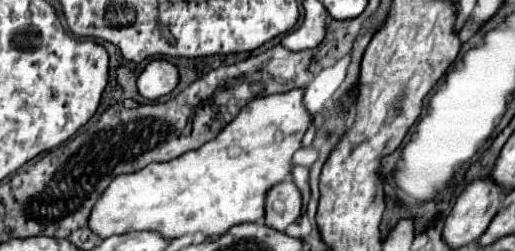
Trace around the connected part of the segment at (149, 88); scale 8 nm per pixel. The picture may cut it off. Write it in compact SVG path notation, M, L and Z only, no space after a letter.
M166 59L150 61L138 77L138 91L142 97L154 101L168 95L178 83L176 67Z

